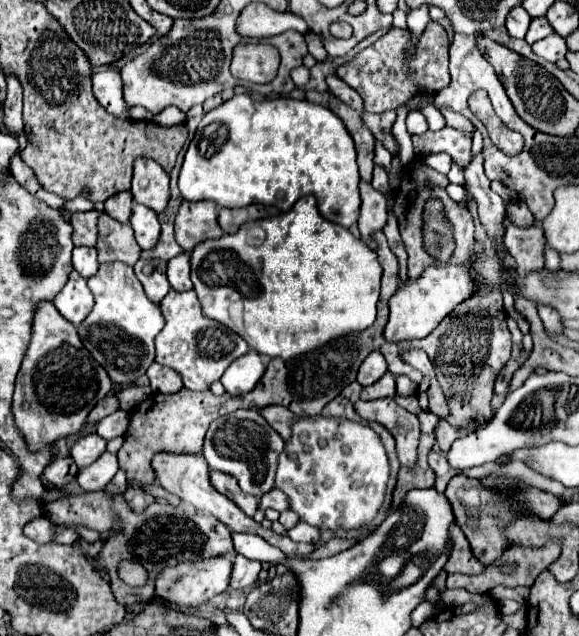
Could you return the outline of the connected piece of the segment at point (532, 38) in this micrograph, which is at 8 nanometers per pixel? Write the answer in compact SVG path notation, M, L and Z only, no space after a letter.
M538 17L538 19L532 19L532 23L530 23L530 29L528 29L528 33L526 33L526 43L536 43L536 41L540 41L540 39L544 39L544 37L548 37L548 35L552 35L554 33L554 29L552 29L552 25L548 23L548 19L546 17Z

